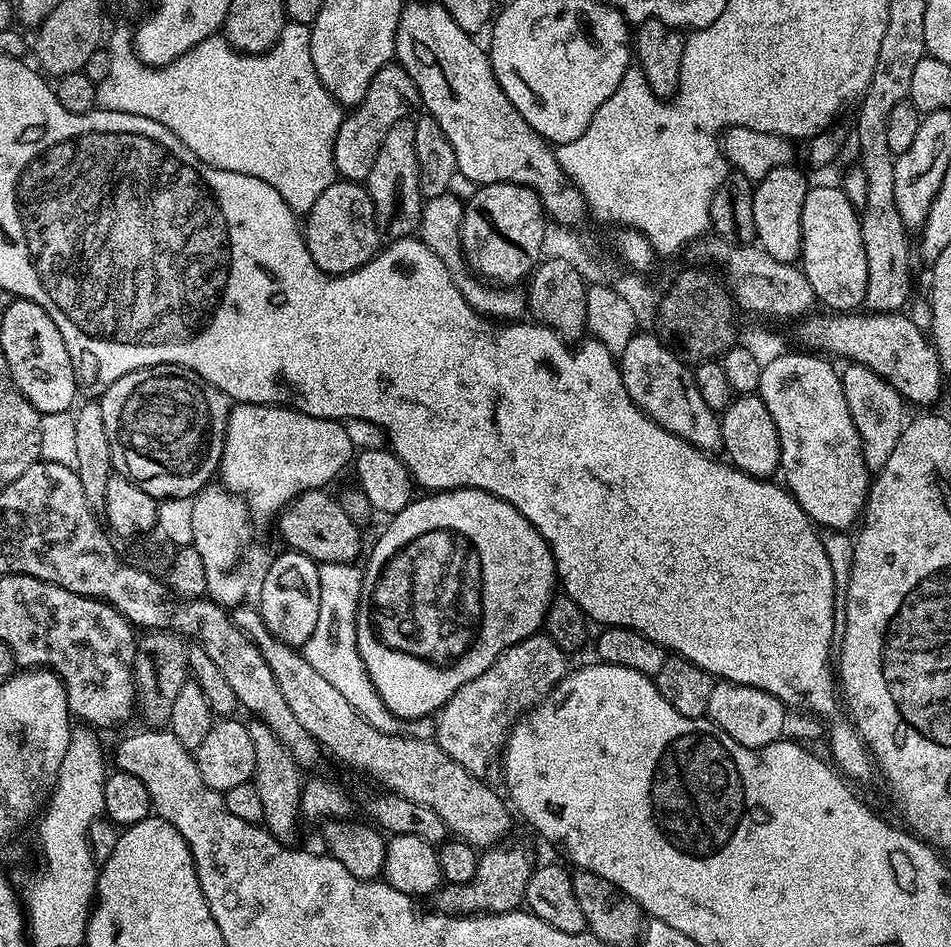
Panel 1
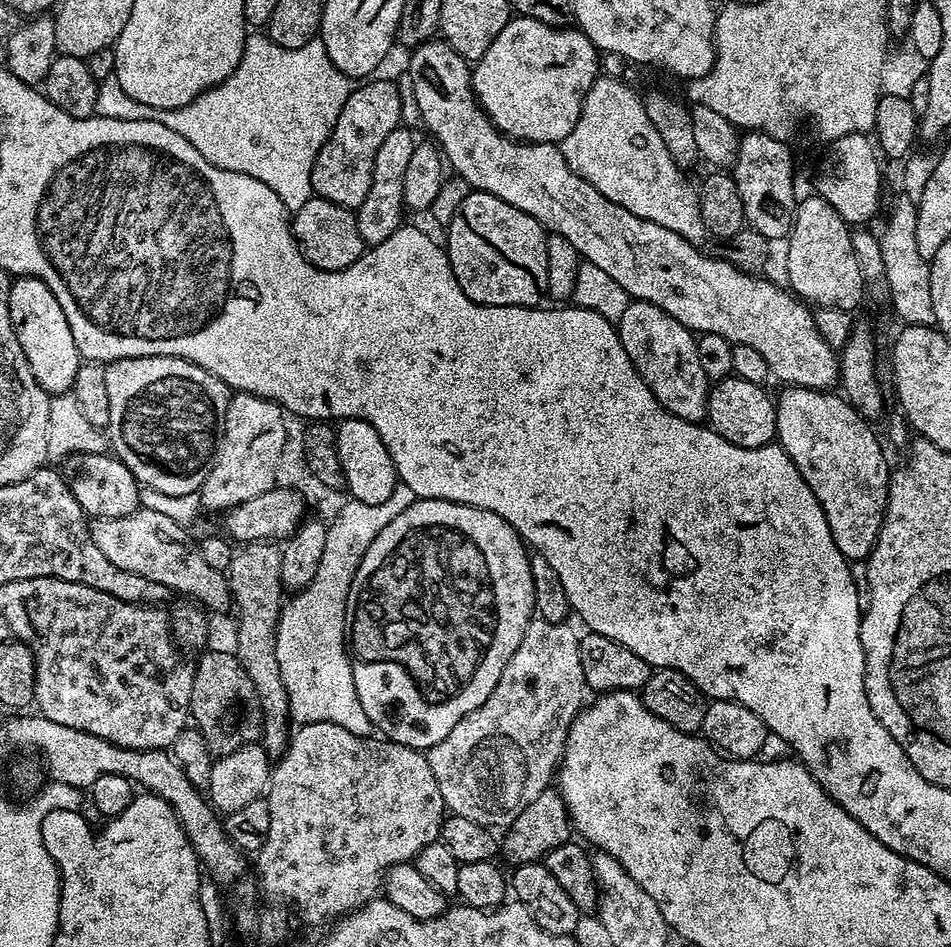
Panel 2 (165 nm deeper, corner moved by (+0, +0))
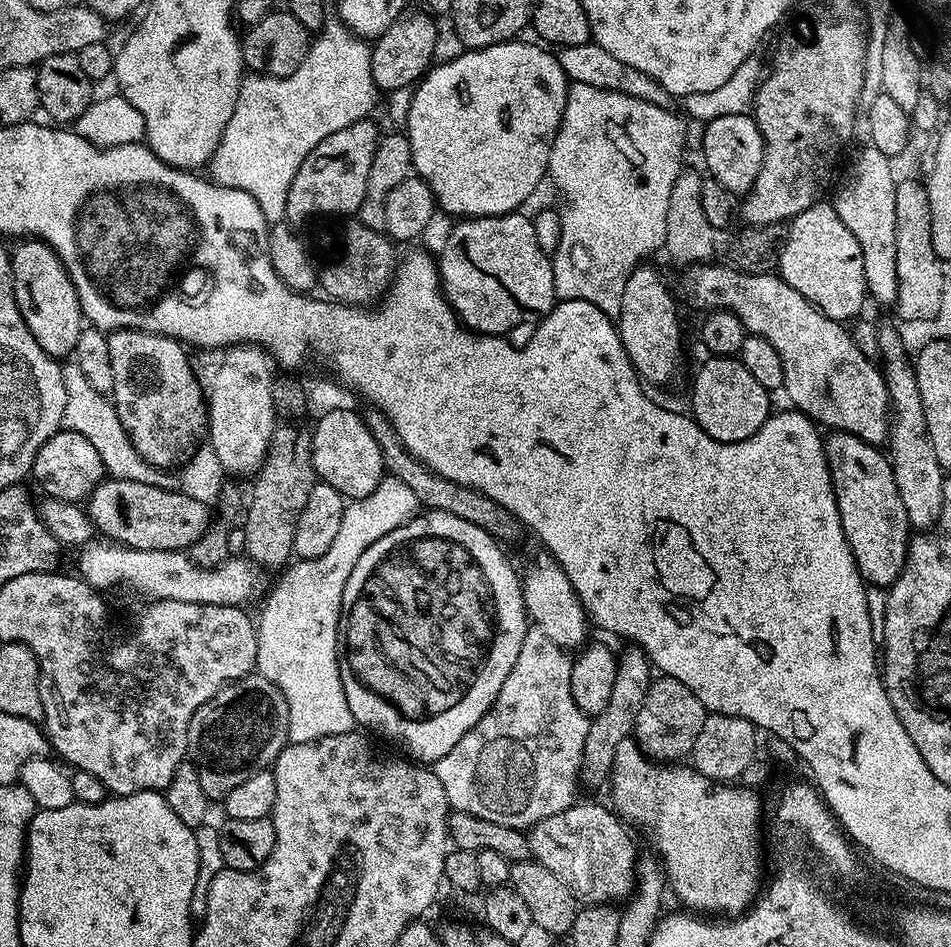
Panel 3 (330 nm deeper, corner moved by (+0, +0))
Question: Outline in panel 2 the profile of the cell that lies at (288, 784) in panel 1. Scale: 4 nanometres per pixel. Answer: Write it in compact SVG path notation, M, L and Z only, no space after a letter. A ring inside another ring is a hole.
M260 540L256 544L237 547L231 562L226 565L228 589L232 591L234 613L236 612L236 648L234 654L242 662L242 670L250 674L250 682L260 704L260 738L264 753L269 758L278 758L288 749L290 739L290 717L288 695L282 682L276 653L276 627L280 613L286 603L286 589L281 582L281 545Z

